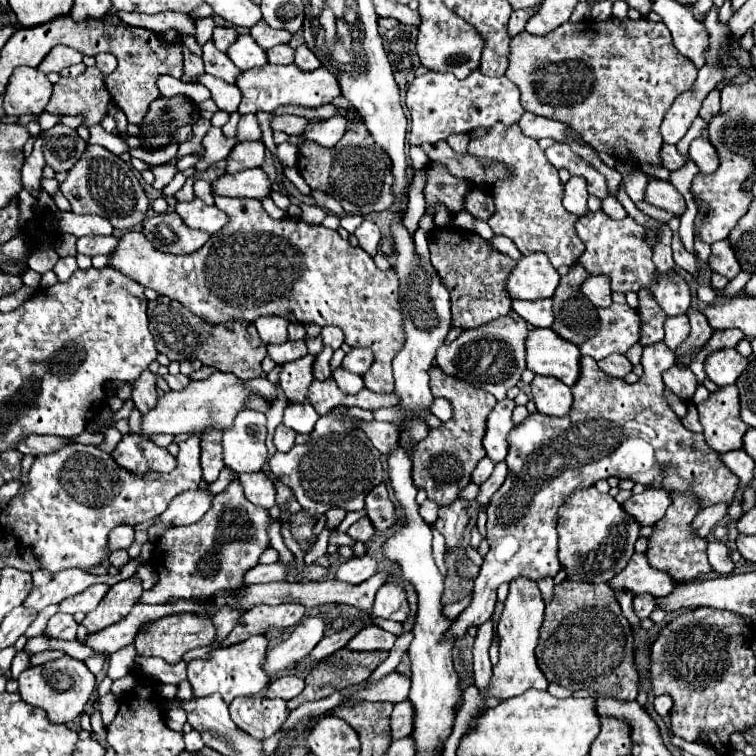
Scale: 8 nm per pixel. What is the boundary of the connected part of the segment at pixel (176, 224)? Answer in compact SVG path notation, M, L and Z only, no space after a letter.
M177 212L147 218L141 232L153 248L169 254L191 254L209 240L209 234L203 234L203 230L187 228Z

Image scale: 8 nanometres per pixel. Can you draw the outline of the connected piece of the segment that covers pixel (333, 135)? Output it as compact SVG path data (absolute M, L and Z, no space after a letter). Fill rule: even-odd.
M333 116L329 120L323 122L323 126L311 126L311 130L307 130L307 134L303 138L313 140L325 148L333 148L339 141L339 128L345 128L347 120L343 120L341 116Z

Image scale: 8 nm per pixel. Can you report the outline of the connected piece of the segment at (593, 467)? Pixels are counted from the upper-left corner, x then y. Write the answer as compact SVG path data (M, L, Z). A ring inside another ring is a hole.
M663 342L646 346L643 348L641 364L645 368L643 378L639 378L635 384L627 384L625 380L605 374L593 358L583 356L579 380L571 388L573 390L571 412L561 418L531 414L509 432L507 436L509 474L487 506L487 542L491 550L485 556L479 576L475 578L471 606L465 608L455 620L455 630L451 632L455 634L455 638L459 638L467 628L481 626L493 616L499 584L505 582L509 584L521 576L527 580L539 580L543 576L555 576L561 570L557 556L559 508L565 504L565 500L571 494L593 486L597 480L617 476L617 478L629 478L645 486L655 486L655 488L663 486L669 492L693 492L701 502L701 508L719 502L727 506L733 504L735 494L739 490L739 478L725 464L719 462L719 454L715 454L705 444L703 434L695 434L681 424L677 414L667 406L663 398L665 384L661 380L661 374L675 364L675 353L671 352Z

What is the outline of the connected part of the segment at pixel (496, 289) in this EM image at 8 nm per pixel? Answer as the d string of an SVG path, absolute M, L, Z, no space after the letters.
M453 226L433 230L429 238L429 250L433 266L439 270L439 276L443 278L443 282L447 282L447 288L451 292L453 326L477 328L489 324L499 316L507 316L507 312L511 310L511 298L507 298L507 290L503 290L503 278L507 278L511 266L515 266L515 260L497 250L491 250L491 246L487 246L487 240L483 240L475 232L459 232Z

